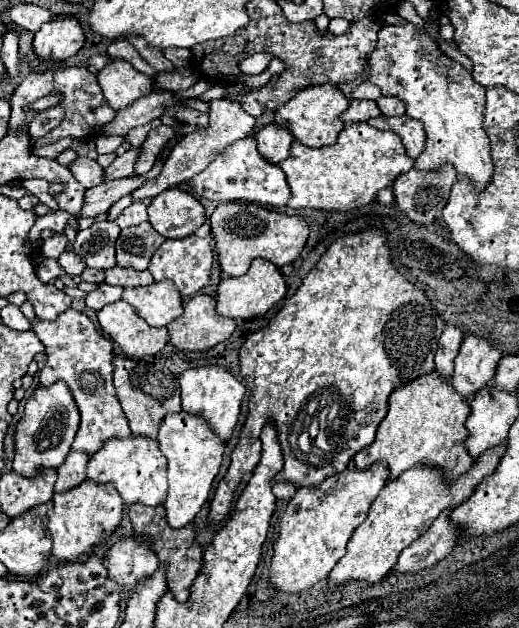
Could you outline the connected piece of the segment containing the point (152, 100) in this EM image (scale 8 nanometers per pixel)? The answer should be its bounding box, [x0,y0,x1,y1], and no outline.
[98,92,182,136]

